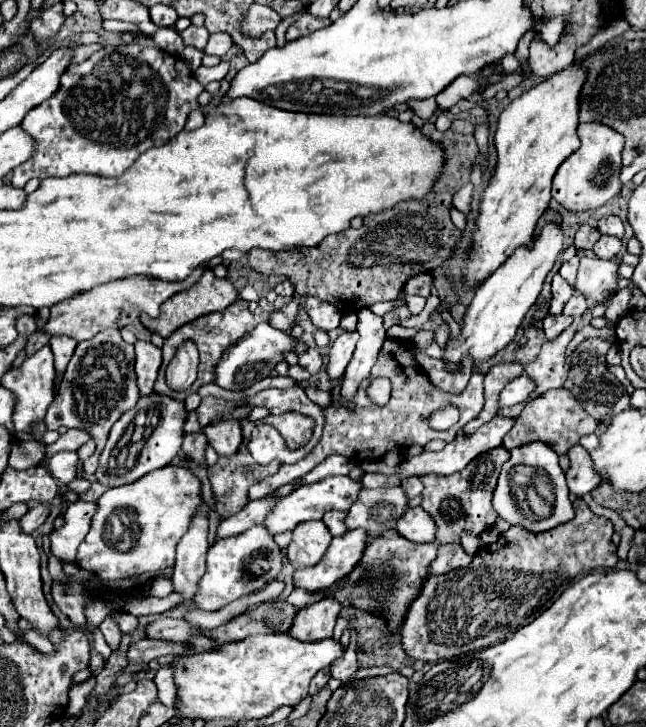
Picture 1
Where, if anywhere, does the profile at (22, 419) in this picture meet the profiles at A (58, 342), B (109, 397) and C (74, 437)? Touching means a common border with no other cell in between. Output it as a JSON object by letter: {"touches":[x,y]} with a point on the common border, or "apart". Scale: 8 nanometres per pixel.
{"A":{"touches":[53,357]},"B":{"touches":[49,405]},"C":"apart"}

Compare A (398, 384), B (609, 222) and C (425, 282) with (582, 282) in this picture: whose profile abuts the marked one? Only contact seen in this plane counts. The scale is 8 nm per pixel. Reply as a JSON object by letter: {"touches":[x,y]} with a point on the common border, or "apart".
{"A":"apart","B":"apart","C":"apart"}

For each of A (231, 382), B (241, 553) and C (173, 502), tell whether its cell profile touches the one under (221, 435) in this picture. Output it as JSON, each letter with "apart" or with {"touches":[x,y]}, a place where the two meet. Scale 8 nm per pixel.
{"A":"apart","B":"apart","C":"apart"}

